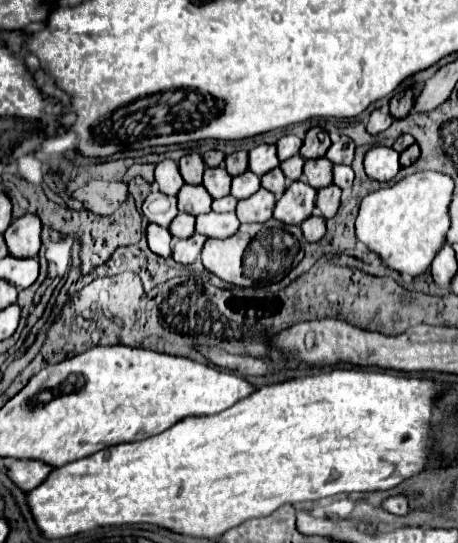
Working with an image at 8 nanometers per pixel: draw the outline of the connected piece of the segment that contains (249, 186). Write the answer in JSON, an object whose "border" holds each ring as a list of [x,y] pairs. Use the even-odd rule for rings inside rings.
{"border":[[[246,171],[246,173],[242,173],[242,175],[238,175],[238,177],[232,179],[232,191],[230,191],[230,195],[234,195],[236,199],[246,199],[246,197],[254,195],[260,187],[262,187],[260,185],[260,177],[254,175],[252,171]]]}

